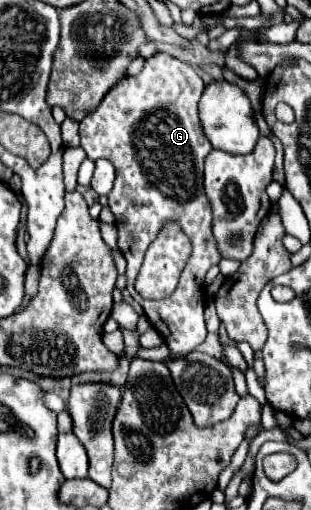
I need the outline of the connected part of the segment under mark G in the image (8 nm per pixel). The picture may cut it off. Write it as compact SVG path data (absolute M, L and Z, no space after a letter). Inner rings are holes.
M159 51L145 59L139 75L119 79L101 103L83 117L79 127L81 147L87 157L91 161L107 159L115 167L117 179L107 197L109 209L115 215L117 245L127 259L127 291L165 339L171 357L183 357L205 341L203 279L209 267L217 265L221 259L211 233L211 207L203 191L203 159L213 149L197 115L203 87L201 77L189 63ZM161 189L165 191L165 199L155 199ZM167 219L179 223L181 231L191 239L193 251L179 277L177 289L165 299L147 301L135 293L133 283L149 243L153 243Z

